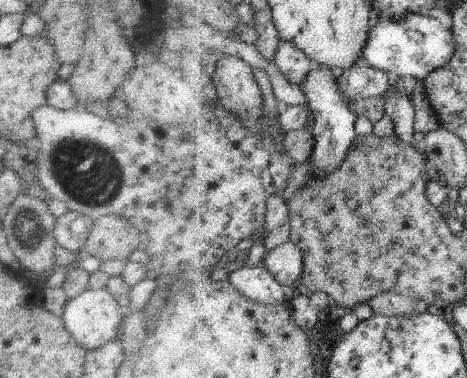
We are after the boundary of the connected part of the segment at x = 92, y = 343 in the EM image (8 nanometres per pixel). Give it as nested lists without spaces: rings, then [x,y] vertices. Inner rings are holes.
[[[88,286],[85,291],[81,291],[81,295],[66,301],[63,313],[66,332],[75,343],[88,351],[99,350],[114,338],[121,337],[123,313],[115,297],[107,289],[91,289]]]

